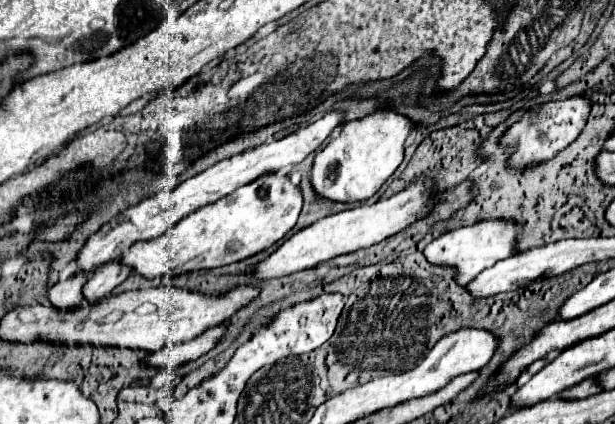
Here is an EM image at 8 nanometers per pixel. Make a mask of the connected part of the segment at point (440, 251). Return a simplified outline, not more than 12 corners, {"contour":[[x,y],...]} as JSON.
{"contour":[[482,221],[444,233],[424,249],[434,267],[454,267],[466,287],[516,253],[518,225]]}

